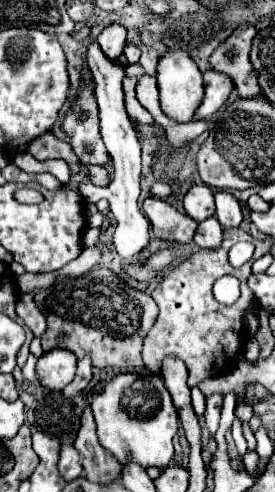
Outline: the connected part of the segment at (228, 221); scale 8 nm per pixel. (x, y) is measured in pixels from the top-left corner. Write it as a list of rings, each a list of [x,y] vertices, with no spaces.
[[[216,191],[216,219],[224,229],[238,227],[242,223],[242,207],[238,199],[232,193],[226,191]]]

